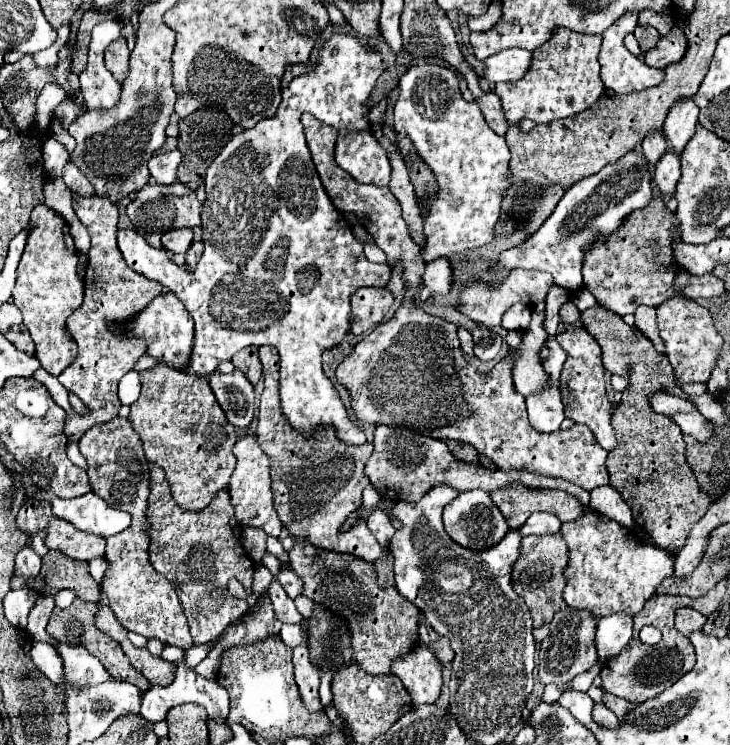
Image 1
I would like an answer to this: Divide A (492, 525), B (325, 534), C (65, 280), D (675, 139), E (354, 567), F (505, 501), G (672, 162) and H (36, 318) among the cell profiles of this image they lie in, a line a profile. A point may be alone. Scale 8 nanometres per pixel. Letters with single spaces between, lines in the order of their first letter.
A
B
C H
D
E
F
G

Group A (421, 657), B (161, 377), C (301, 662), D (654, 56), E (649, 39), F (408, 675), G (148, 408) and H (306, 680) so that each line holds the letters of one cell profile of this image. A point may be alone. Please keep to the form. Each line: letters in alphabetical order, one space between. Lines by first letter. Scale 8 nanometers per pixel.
A F
B G
C H
D
E

